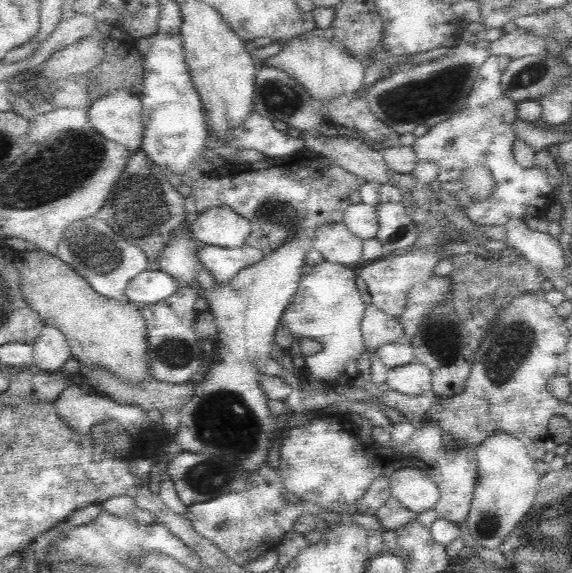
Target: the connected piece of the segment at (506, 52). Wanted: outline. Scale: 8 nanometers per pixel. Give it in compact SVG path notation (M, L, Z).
M534 32L506 34L500 40L488 44L488 48L490 48L490 56L502 56L502 58L510 58L510 60L550 52L546 46L546 38L540 38Z

